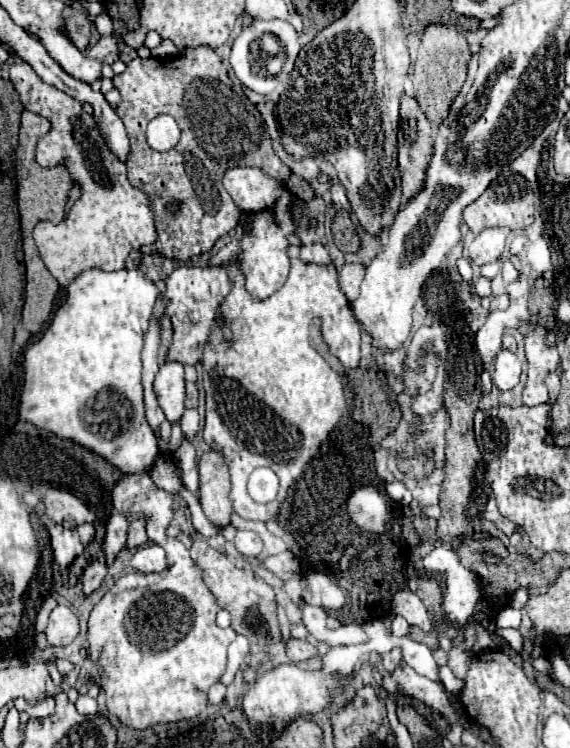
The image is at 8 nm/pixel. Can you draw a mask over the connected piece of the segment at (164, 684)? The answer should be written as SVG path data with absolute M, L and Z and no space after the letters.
M148 466L146 470L136 472L136 474L126 474L124 480L112 490L112 504L114 504L114 508L116 508L128 522L132 522L132 520L136 520L136 518L146 520L148 538L152 538L156 544L160 544L160 546L166 550L168 566L166 566L166 570L160 572L160 574L130 572L130 574L120 576L120 578L114 582L114 586L102 596L102 600L94 606L94 610L92 610L92 614L90 614L90 620L88 620L88 642L90 642L90 650L88 650L88 652L90 652L90 660L98 664L98 670L100 670L100 686L102 686L102 690L106 692L108 712L110 712L112 716L116 716L124 726L136 728L136 730L150 728L150 726L154 726L154 724L158 724L158 722L168 724L168 722L174 722L174 720L188 720L188 718L198 716L198 714L208 706L208 698L206 698L208 688L210 688L212 684L216 684L218 678L224 674L224 668L226 668L226 648L228 648L228 644L236 638L236 632L234 632L232 628L218 628L218 626L216 626L214 620L216 620L216 614L218 614L220 607L216 600L212 600L212 594L208 592L208 588L204 588L204 580L200 580L200 570L196 568L196 564L192 564L192 558L190 558L188 548L186 548L182 542L178 542L176 538L168 538L168 536L166 536L166 528L168 528L168 524L172 522L172 516L174 516L174 510L172 510L172 494L160 490L160 488L154 484L154 480L150 478L150 470L152 470L152 466Z

